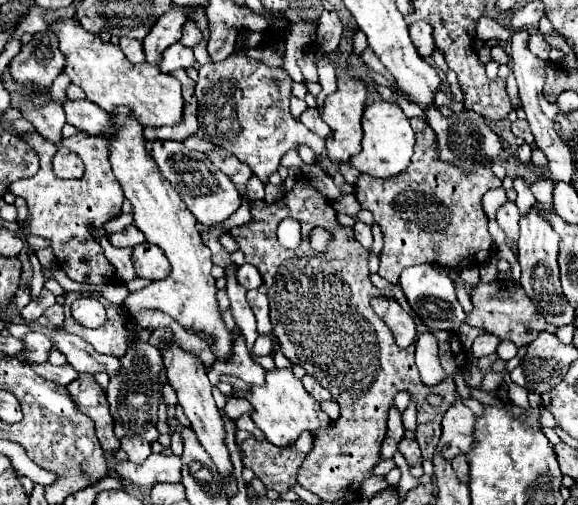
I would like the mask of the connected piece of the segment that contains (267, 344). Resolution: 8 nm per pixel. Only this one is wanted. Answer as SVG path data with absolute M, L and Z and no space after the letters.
M259 336L255 346L253 346L253 354L265 356L265 354L271 354L271 350L273 350L273 338L271 336Z

